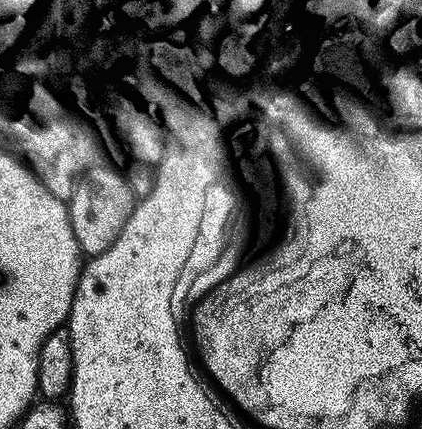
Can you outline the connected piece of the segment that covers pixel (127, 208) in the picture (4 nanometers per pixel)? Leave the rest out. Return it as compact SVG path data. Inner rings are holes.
M111 164L91 166L76 182L74 192L66 200L70 228L81 255L106 252L106 248L118 240L118 232L122 232L126 220L131 216L138 198L137 195L132 195L132 186L122 175L124 174Z

